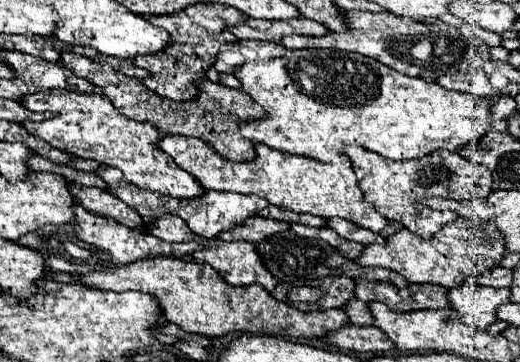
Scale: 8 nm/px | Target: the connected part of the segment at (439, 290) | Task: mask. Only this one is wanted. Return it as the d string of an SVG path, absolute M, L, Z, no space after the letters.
M354 279L356 289L354 289L354 297L360 301L382 301L384 305L388 305L388 309L392 311L414 311L414 309L444 309L450 303L446 303L446 289L440 285L418 285L418 283L410 283L404 289L398 289L390 283L374 283L374 281L366 281L366 279Z

